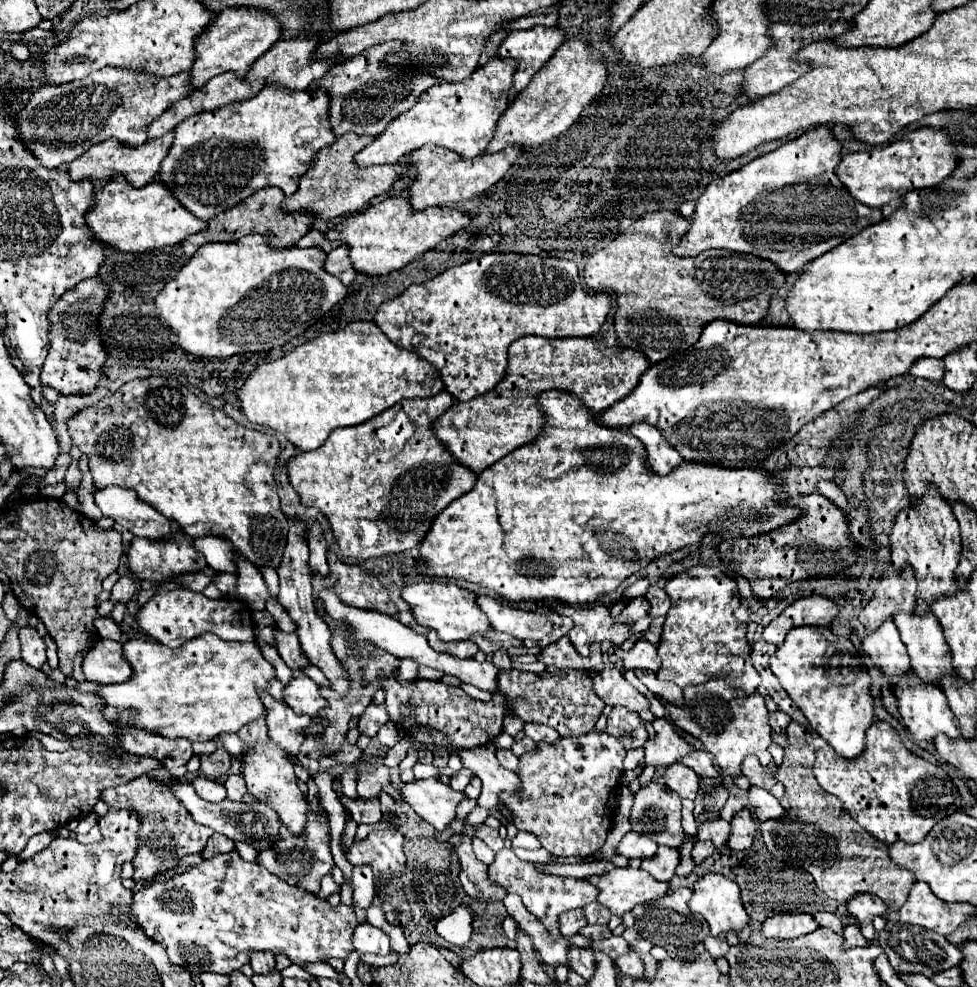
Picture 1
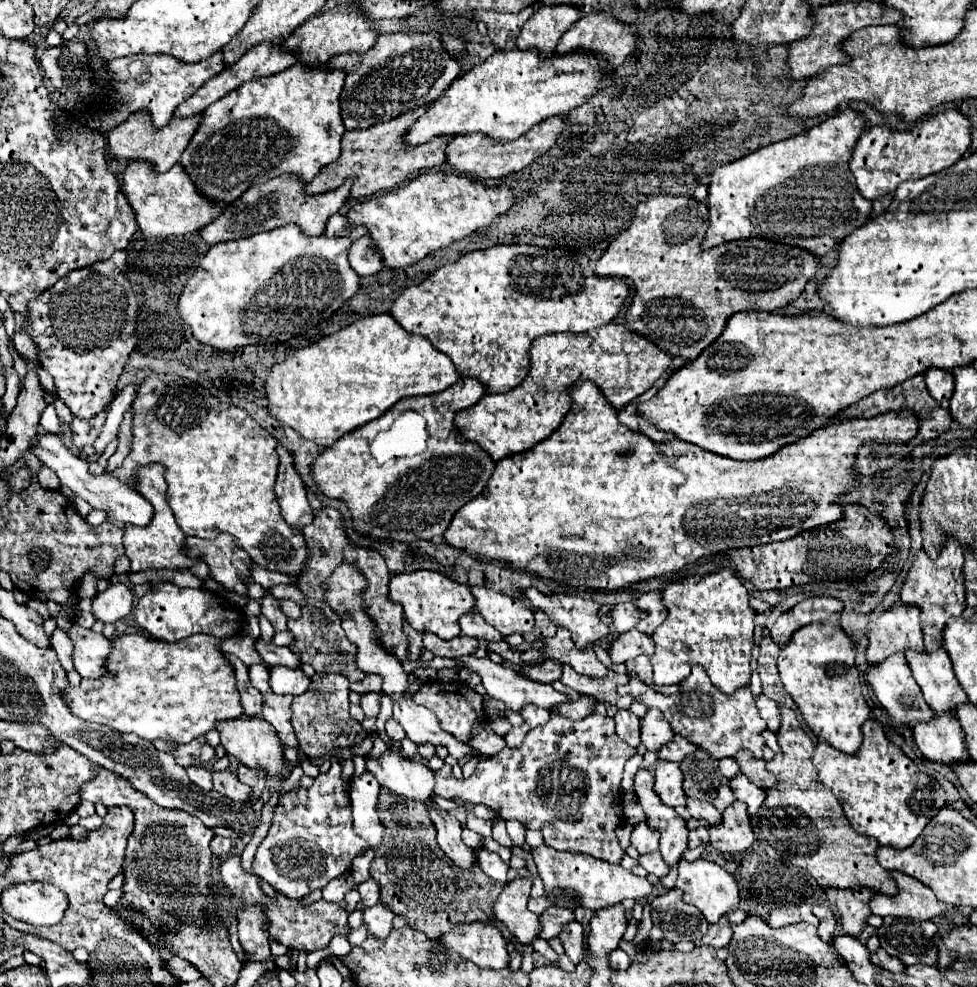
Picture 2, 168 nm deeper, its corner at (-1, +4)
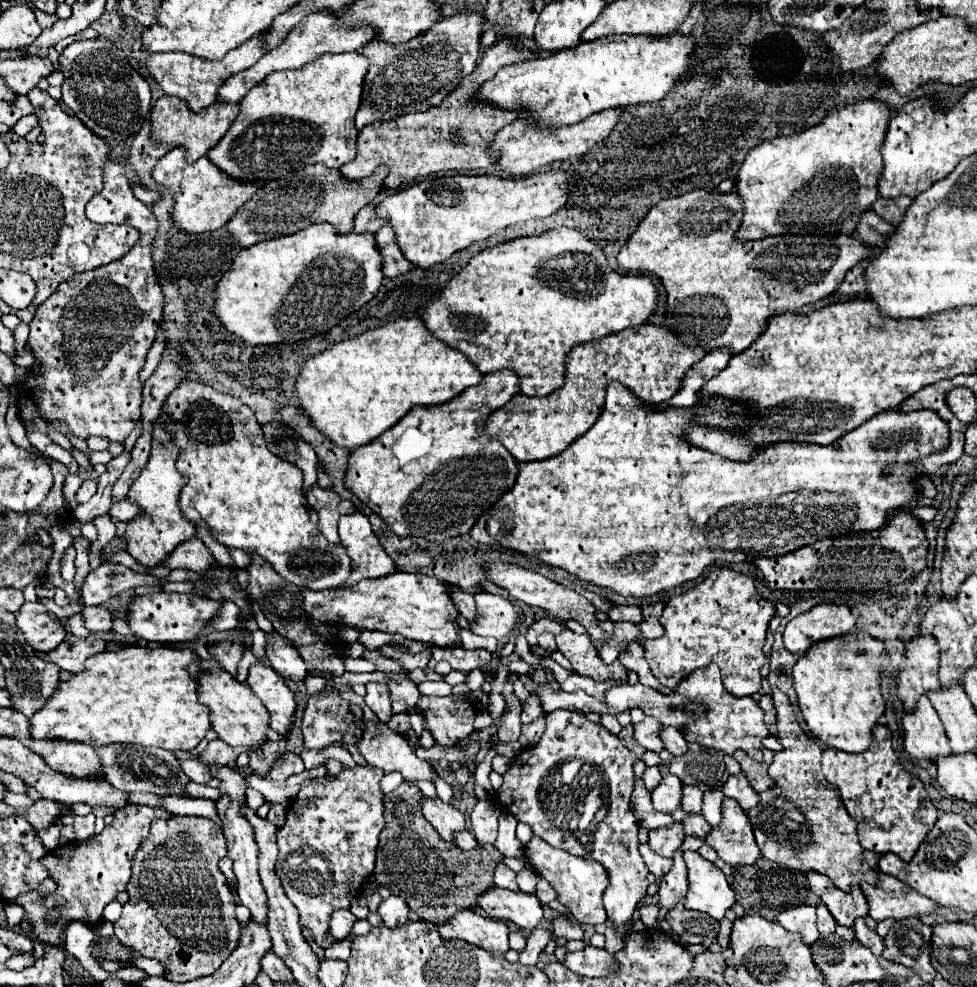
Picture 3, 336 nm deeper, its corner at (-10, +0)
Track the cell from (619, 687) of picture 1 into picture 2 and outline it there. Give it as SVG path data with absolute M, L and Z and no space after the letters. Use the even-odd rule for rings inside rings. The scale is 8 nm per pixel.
M563 666L563 674L559 680L583 696L593 696L599 702L609 702L617 708L629 708L633 702L631 696L617 694L617 686L627 684L629 678L623 674L615 674L613 670L609 670L609 674L603 678L589 678L589 676L577 674L571 666Z

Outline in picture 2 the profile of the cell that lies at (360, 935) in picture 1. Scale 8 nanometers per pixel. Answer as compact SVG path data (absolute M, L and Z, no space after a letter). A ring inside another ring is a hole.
M381 902L363 910L363 920L369 926L369 932L375 934L377 938L387 938L387 934L393 928L393 924L391 924L393 918L395 918L395 914L391 912L391 908L383 906Z

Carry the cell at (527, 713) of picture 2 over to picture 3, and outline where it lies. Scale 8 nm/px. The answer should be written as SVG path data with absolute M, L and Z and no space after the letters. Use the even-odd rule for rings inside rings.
M530 696L530 698L522 704L522 722L524 722L524 724L530 724L530 722L534 722L534 720L538 720L538 718L544 718L544 716L546 716L546 714L544 714L538 698Z

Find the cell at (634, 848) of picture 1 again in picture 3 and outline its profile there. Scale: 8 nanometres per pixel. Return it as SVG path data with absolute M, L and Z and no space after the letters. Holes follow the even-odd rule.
M676 822L672 826L666 826L666 828L656 828L656 830L650 830L650 838L648 838L648 846L664 856L664 858L672 858L672 854L680 848L684 840L684 830L682 830L682 824Z

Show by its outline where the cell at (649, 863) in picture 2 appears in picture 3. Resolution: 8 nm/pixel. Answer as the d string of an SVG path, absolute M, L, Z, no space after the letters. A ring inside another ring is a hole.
M642 844L642 846L640 846L640 854L642 854L648 870L650 870L656 878L662 878L662 876L668 874L668 870L672 868L672 860L654 854L654 852L648 848L648 844Z

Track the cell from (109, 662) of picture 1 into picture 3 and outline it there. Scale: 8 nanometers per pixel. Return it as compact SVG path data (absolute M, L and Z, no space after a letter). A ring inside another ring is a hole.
M90 634L86 640L70 636L54 652L40 654L40 656L44 656L46 660L52 660L62 670L78 674L80 670L84 670L86 658L90 658L92 654L104 652L104 650L106 650L106 642L102 638L96 638L94 634Z

